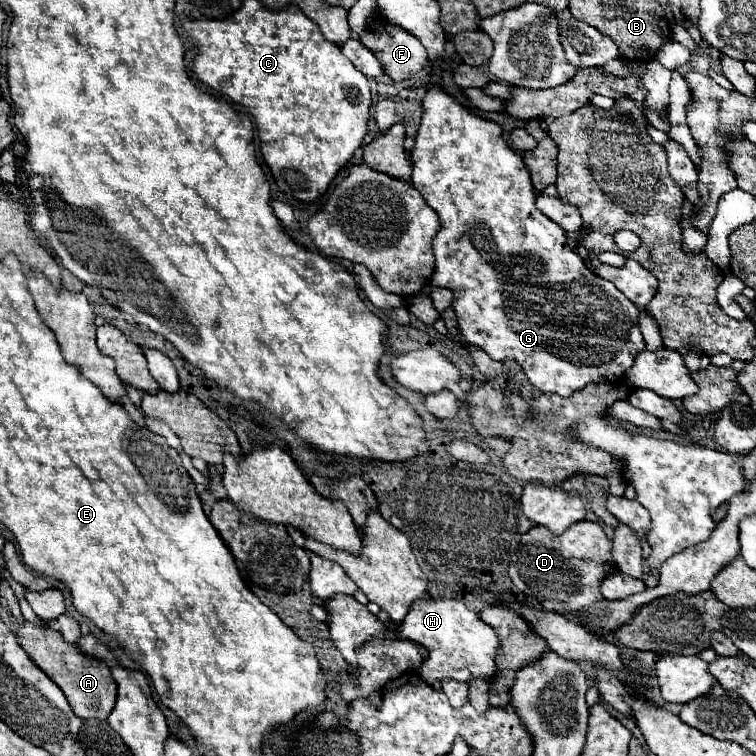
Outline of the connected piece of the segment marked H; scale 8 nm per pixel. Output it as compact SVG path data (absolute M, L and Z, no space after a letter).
M433 598L415 600L403 622L395 626L395 632L399 638L413 640L429 650L425 670L419 670L421 678L429 686L443 678L469 682L471 676L491 678L493 672L497 672L495 664L495 656L499 650L497 634L459 600L433 600Z

